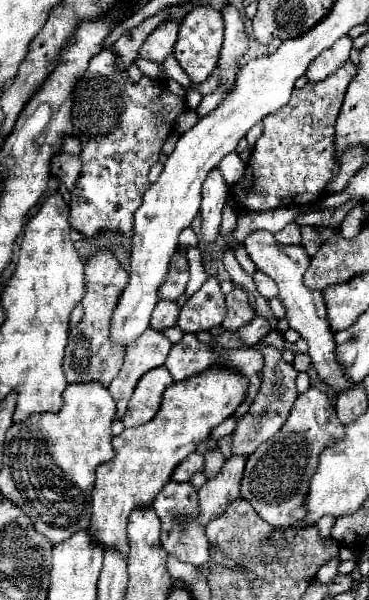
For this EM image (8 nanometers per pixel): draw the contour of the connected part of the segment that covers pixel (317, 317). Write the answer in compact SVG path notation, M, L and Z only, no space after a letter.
M254 231L244 241L244 245L246 245L248 255L256 263L256 267L276 281L278 299L282 301L282 305L286 309L286 319L288 319L290 327L296 329L308 341L308 347L310 347L308 355L312 357L312 363L316 365L318 375L334 389L334 393L340 393L340 391L352 387L352 383L344 377L344 373L334 357L334 333L328 329L322 293L312 293L302 283L302 275L306 273L306 269L310 265L310 257L304 251L304 247L302 245L282 245L274 239L274 235L270 231Z

